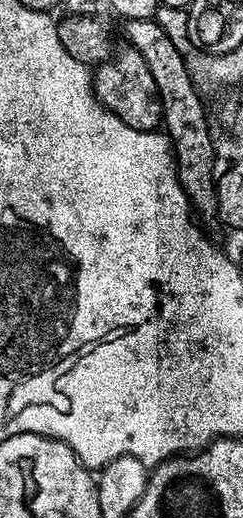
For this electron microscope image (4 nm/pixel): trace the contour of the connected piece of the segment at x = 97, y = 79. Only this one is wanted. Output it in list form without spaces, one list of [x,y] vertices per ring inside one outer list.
[[[130,44],[124,48],[92,71],[93,94],[111,113],[119,116],[119,120],[131,124],[131,128],[156,131],[162,125],[162,108],[155,79],[140,52]]]

